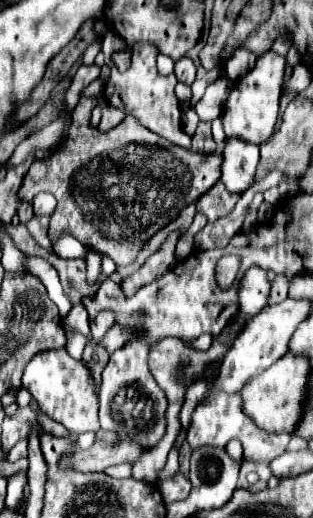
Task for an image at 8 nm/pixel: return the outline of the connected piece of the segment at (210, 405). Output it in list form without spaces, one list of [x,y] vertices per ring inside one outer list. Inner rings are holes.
[[[221,359],[217,361],[207,361],[203,371],[195,377],[195,379],[203,379],[207,383],[207,391],[203,397],[203,403],[197,407],[197,411],[193,413],[193,423],[189,427],[189,445],[191,447],[201,447],[201,445],[213,445],[213,447],[226,447],[231,439],[239,439],[243,443],[244,457],[247,459],[263,459],[263,461],[273,461],[275,457],[279,457],[285,449],[287,443],[291,439],[289,433],[265,433],[263,429],[259,429],[257,425],[253,425],[253,421],[243,413],[241,409],[241,395],[227,395],[223,391],[213,391],[215,379],[219,377],[219,367],[221,367]]]

